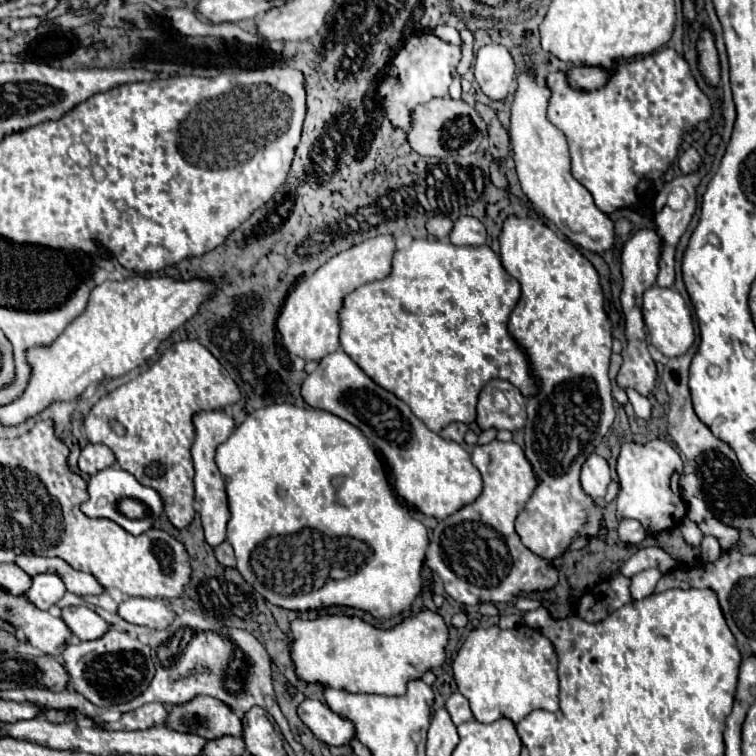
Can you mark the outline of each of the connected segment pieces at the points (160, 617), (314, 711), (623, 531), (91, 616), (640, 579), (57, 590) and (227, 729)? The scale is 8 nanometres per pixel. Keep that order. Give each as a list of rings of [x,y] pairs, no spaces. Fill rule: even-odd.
[[[129,598],[121,602],[119,616],[131,624],[141,624],[153,630],[165,630],[175,620],[175,612],[163,600]]]
[[[303,700],[297,706],[297,714],[303,724],[315,734],[317,740],[329,746],[343,746],[353,740],[353,724],[337,716],[329,706],[321,704],[319,700]]]
[[[621,520],[617,534],[619,534],[619,540],[625,544],[639,544],[647,536],[645,528],[637,520]]]
[[[87,606],[63,608],[61,618],[79,640],[97,640],[105,630],[109,630],[109,624]]]
[[[649,568],[649,570],[643,570],[643,572],[635,574],[631,578],[631,596],[635,600],[651,596],[659,578],[661,578],[661,572],[657,568]]]
[[[57,574],[33,576],[33,586],[27,592],[29,600],[41,610],[49,610],[53,604],[61,600],[63,594],[65,594],[65,584],[61,582],[61,578],[57,578]]]
[[[195,696],[185,704],[175,704],[169,708],[165,726],[175,732],[197,734],[205,740],[215,740],[221,736],[241,736],[241,720],[233,710],[217,698]]]

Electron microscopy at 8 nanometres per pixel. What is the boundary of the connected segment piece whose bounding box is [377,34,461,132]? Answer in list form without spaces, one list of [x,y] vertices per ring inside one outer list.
[[[417,34],[417,36],[411,36],[405,42],[405,46],[397,52],[395,60],[389,64],[383,82],[377,86],[377,100],[379,100],[385,116],[389,118],[391,126],[393,128],[401,128],[403,132],[409,132],[411,130],[411,114],[413,114],[413,110],[415,110],[417,104],[425,104],[425,102],[429,102],[435,96],[447,96],[449,94],[447,88],[449,88],[453,76],[457,74],[459,60],[461,60],[461,48],[457,44],[443,42],[435,34]]]

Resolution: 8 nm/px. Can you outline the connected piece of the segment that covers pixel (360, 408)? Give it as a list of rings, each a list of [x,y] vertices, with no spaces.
[[[343,352],[327,354],[317,370],[303,382],[301,394],[313,408],[331,412],[357,426],[393,468],[395,492],[419,512],[431,518],[447,518],[481,494],[481,472],[471,464],[469,454],[455,442],[445,442],[431,432],[395,394],[377,386]]]

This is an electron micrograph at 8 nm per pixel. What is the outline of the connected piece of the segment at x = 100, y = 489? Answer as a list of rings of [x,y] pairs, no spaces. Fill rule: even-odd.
[[[111,466],[109,470],[101,470],[99,474],[91,476],[87,484],[89,484],[89,500],[81,504],[81,510],[83,510],[87,516],[91,516],[91,518],[101,518],[101,516],[103,516],[103,518],[113,520],[113,522],[117,522],[121,528],[125,528],[125,530],[127,530],[129,534],[133,534],[133,536],[139,536],[139,534],[147,532],[147,530],[155,524],[155,520],[163,514],[163,500],[161,500],[159,492],[153,490],[153,488],[147,488],[147,486],[139,484],[139,482],[135,480],[135,476],[131,476],[129,472],[121,470],[119,466]],[[123,498],[133,498],[133,500],[143,502],[143,506],[145,506],[145,516],[143,516],[141,520],[131,520],[131,518],[127,518],[127,516],[119,510],[119,502],[121,502]]]

